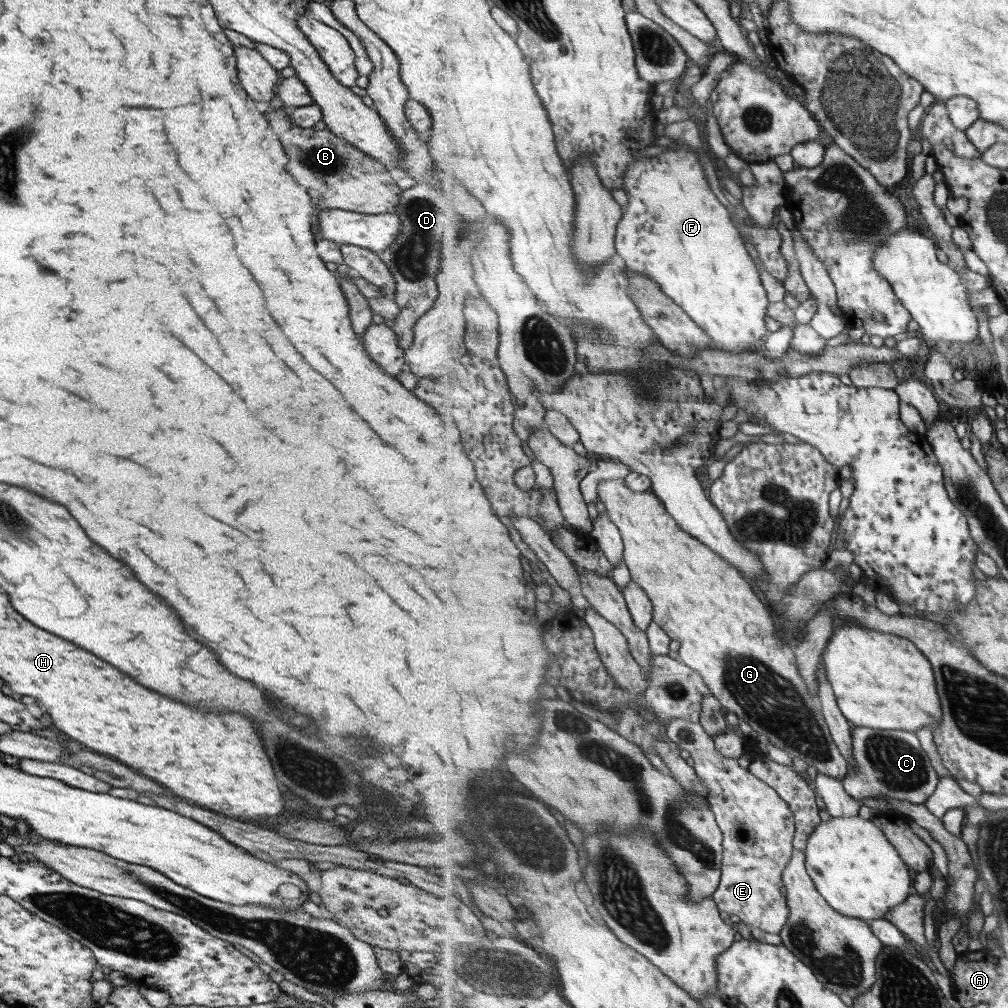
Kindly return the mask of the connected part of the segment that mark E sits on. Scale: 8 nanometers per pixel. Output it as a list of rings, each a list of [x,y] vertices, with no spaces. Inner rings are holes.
[[[674,718],[668,725],[668,738],[677,743],[685,755],[694,761],[693,767],[698,772],[700,781],[708,788],[708,803],[718,818],[724,841],[724,859],[722,882],[712,896],[720,910],[735,914],[743,923],[750,924],[771,934],[781,934],[783,927],[790,920],[790,906],[785,893],[784,872],[795,852],[794,838],[797,821],[791,806],[770,784],[763,782],[750,768],[743,768],[736,758],[723,756],[716,747],[714,737],[699,722],[689,722]]]

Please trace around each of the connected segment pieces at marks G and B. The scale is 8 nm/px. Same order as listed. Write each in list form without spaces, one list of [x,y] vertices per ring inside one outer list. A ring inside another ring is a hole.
[[[615,478],[611,481],[604,480],[601,482],[598,488],[598,496],[601,503],[605,506],[606,512],[609,513],[613,524],[615,524],[621,532],[625,546],[624,560],[625,564],[627,564],[627,568],[631,571],[632,580],[639,584],[641,590],[647,592],[649,600],[653,602],[654,621],[658,622],[670,634],[673,640],[677,640],[681,644],[681,658],[685,656],[685,660],[683,660],[682,663],[698,671],[706,681],[707,686],[712,690],[712,694],[719,698],[722,705],[727,710],[733,712],[738,718],[748,723],[758,734],[766,736],[767,740],[772,745],[781,748],[788,753],[790,757],[800,758],[807,762],[809,766],[814,766],[818,773],[826,774],[827,776],[844,781],[849,774],[850,764],[843,756],[839,745],[833,740],[830,726],[824,716],[822,700],[810,691],[801,673],[797,672],[797,655],[795,654],[795,650],[793,651],[792,647],[781,638],[781,634],[779,634],[779,630],[777,630],[777,626],[775,626],[773,614],[769,612],[769,608],[767,608],[768,605],[755,593],[750,580],[742,575],[739,569],[733,567],[731,563],[719,556],[718,553],[715,553],[715,550],[707,547],[702,541],[697,540],[697,538],[691,536],[690,533],[681,529],[678,520],[675,520],[675,517],[671,516],[664,502],[659,499],[655,493],[631,490],[626,485],[625,479]]]
[[[281,107],[266,116],[271,130],[281,142],[287,162],[284,169],[299,187],[305,187],[314,209],[335,208],[365,214],[393,213],[401,189],[389,177],[389,171],[378,161],[347,144],[327,128],[298,127],[291,122],[288,108]]]

